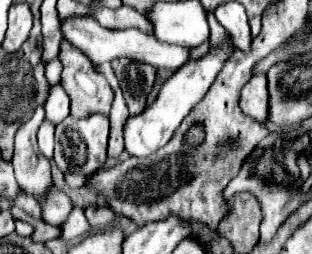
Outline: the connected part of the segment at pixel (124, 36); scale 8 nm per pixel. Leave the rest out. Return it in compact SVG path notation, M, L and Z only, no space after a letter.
M84 17L62 21L62 33L64 33L66 41L70 41L80 51L84 51L84 55L88 59L92 59L96 65L106 63L106 61L114 61L118 57L128 57L128 59L134 59L134 61L140 61L140 63L148 63L152 67L180 69L188 61L188 57L190 57L190 47L160 43L156 37L152 37L152 35L148 35L144 31L138 31L138 29L112 31L112 29L102 27L98 21L84 19Z

